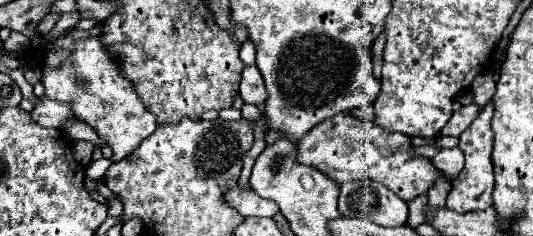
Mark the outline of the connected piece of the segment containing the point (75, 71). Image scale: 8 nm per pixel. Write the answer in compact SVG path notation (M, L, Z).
M99 38L79 40L75 52L59 70L43 68L41 82L45 84L45 94L49 98L71 102L73 112L77 112L83 122L93 126L97 134L107 140L107 144L113 148L113 162L129 156L141 144L141 140L145 140L157 128L151 112L147 112L147 108L139 102L139 96L133 92L129 80L117 74L117 66L111 64L109 54L103 50L103 44L99 44Z

